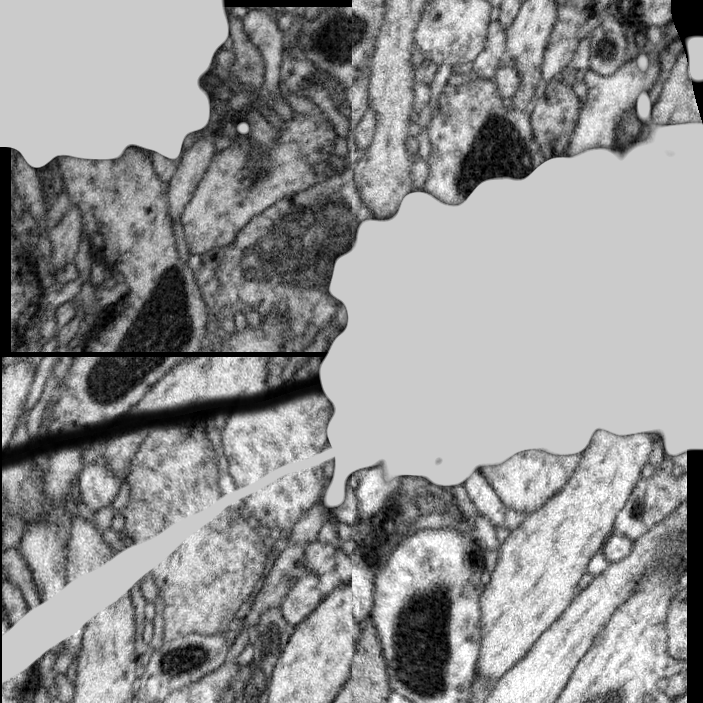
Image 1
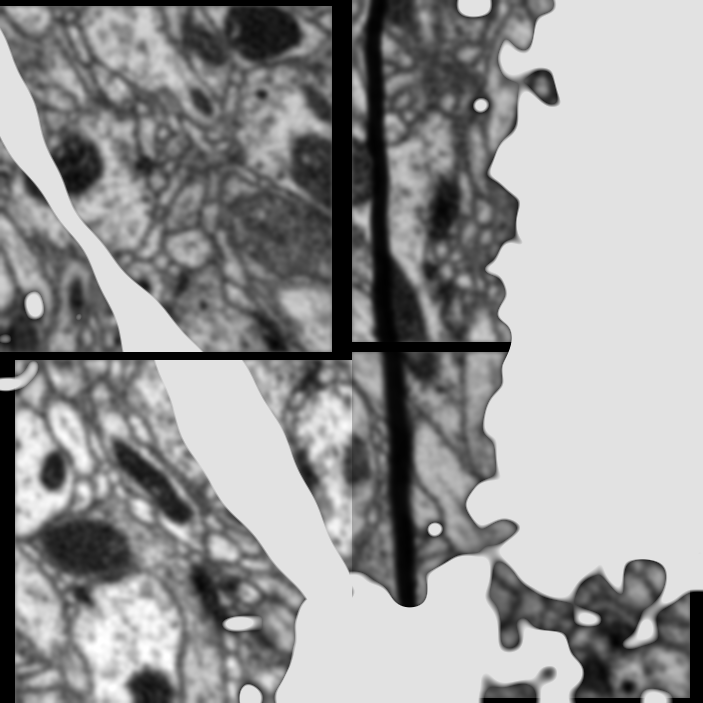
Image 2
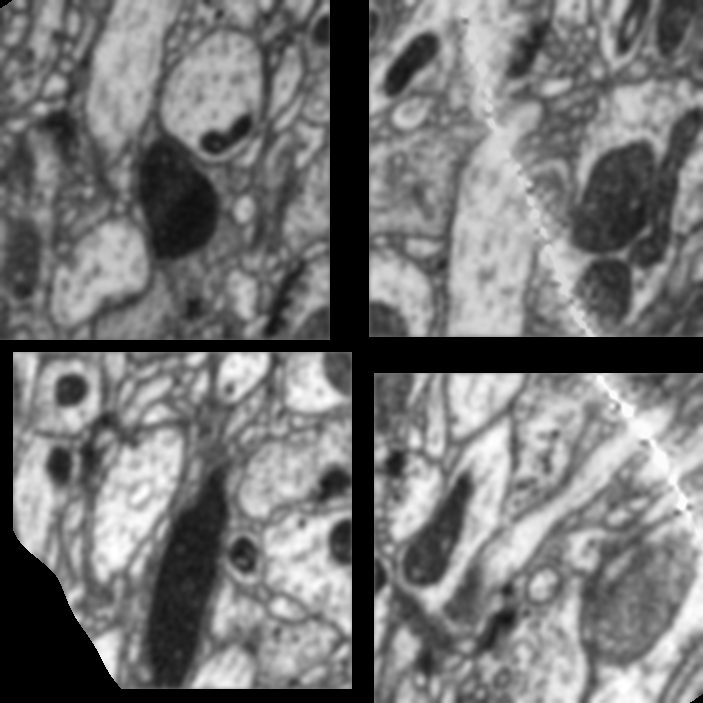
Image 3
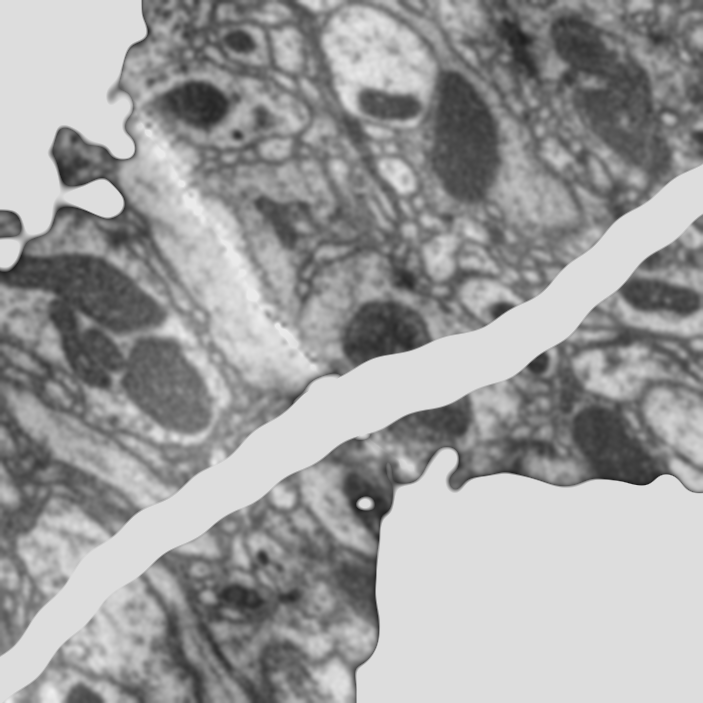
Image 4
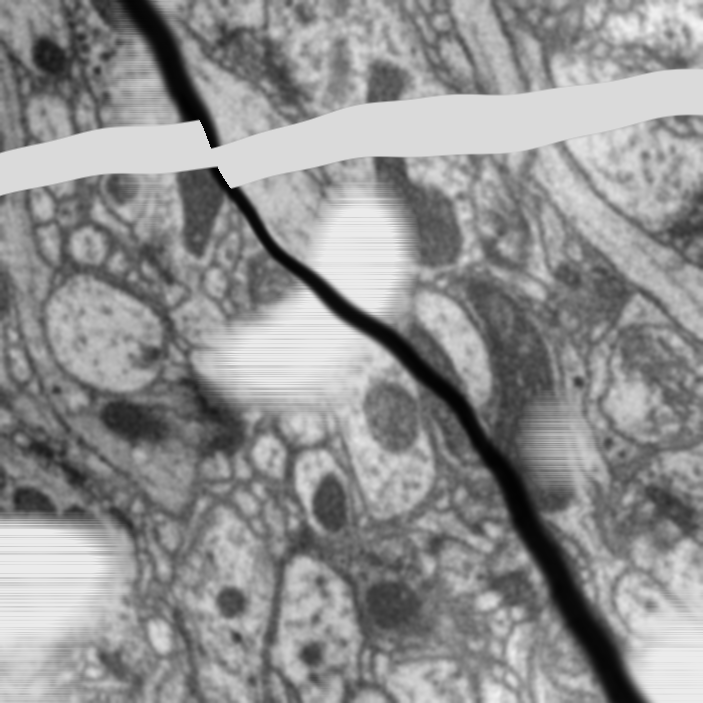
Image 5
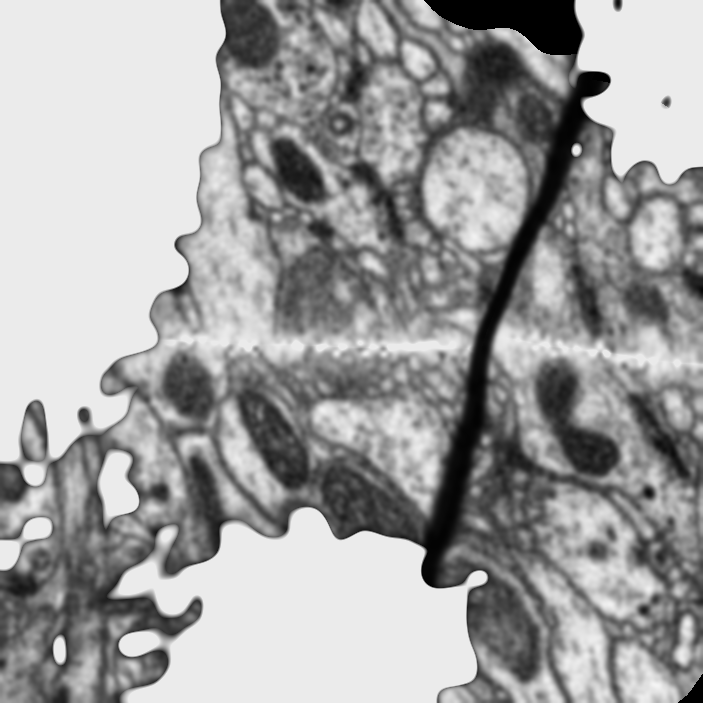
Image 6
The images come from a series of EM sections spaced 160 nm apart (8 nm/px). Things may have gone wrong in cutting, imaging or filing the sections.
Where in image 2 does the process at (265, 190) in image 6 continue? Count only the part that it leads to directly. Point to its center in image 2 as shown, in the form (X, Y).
(192, 249)

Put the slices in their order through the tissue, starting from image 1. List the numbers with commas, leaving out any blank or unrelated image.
1, 2, 3, 4, 5, 6

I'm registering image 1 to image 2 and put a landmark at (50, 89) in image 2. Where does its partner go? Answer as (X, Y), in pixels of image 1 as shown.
(524, 80)

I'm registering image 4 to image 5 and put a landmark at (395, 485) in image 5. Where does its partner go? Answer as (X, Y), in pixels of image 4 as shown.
(484, 416)

